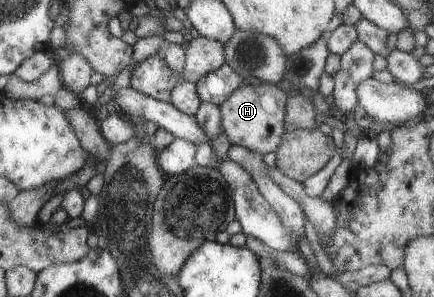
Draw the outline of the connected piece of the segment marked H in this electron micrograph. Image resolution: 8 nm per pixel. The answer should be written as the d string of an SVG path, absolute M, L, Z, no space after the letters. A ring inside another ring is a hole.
M260 83L258 86L242 84L220 106L221 127L229 144L247 148L261 156L275 151L285 132L286 94L276 85Z

